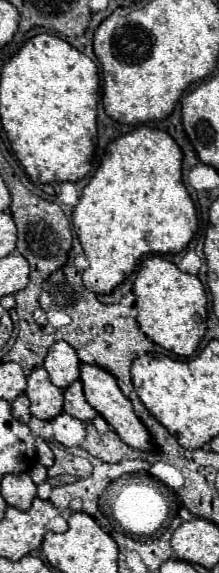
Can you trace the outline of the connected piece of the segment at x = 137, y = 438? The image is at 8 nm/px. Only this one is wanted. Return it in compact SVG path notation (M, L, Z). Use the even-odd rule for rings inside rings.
M82 365L80 367L80 381L84 385L84 395L86 395L88 403L108 421L108 425L118 433L118 437L126 445L130 445L132 449L144 451L144 453L156 453L156 445L152 443L148 429L144 429L144 423L136 417L130 399L120 391L116 379L108 371L104 371L102 367L94 367L94 365Z

